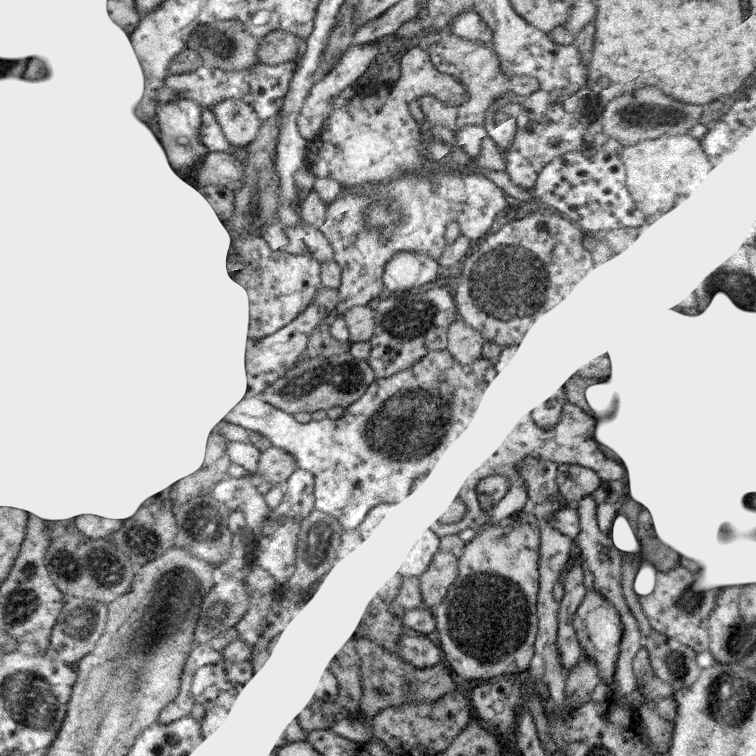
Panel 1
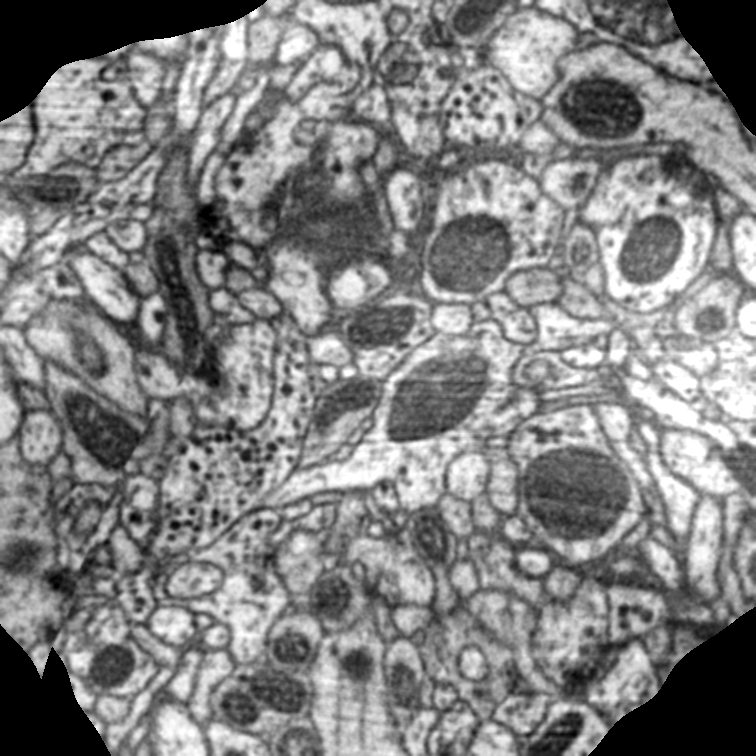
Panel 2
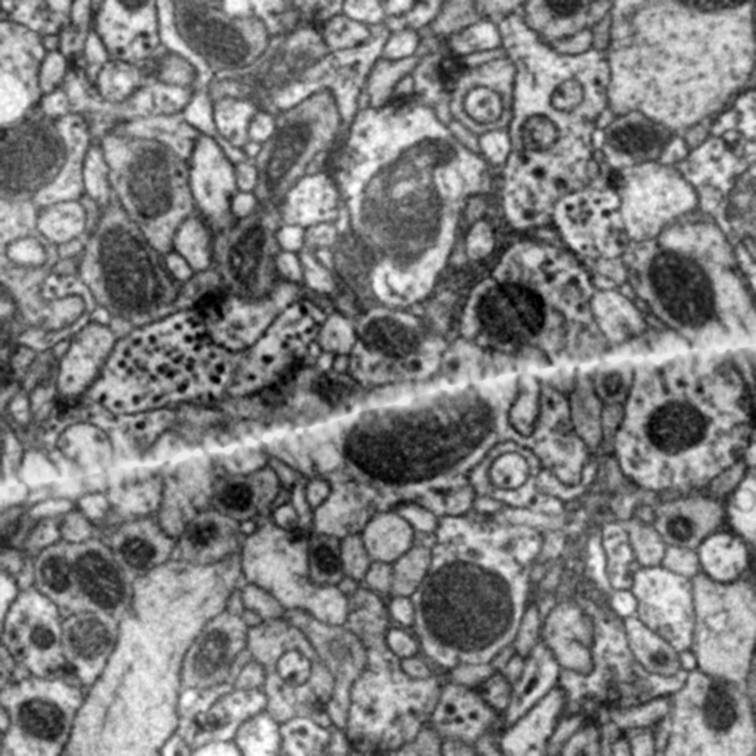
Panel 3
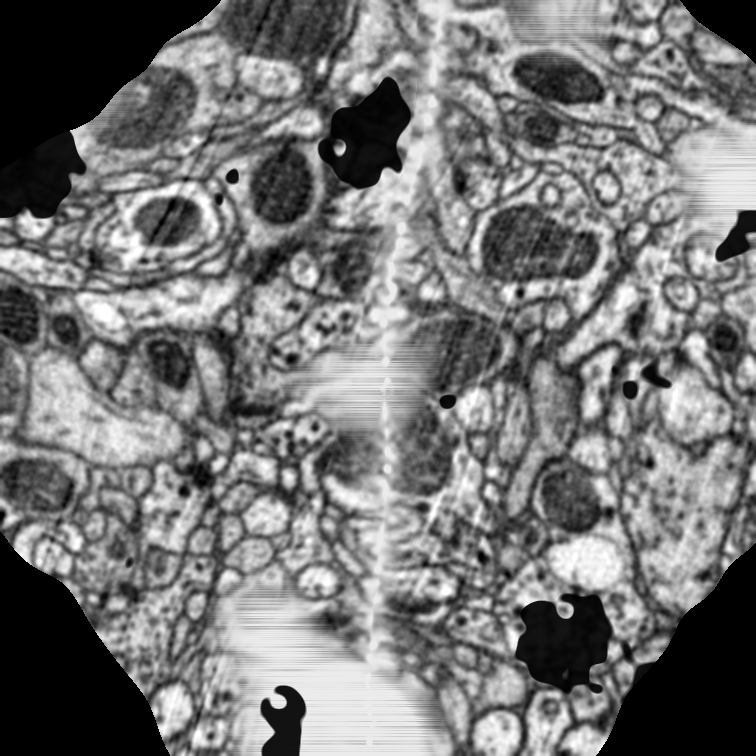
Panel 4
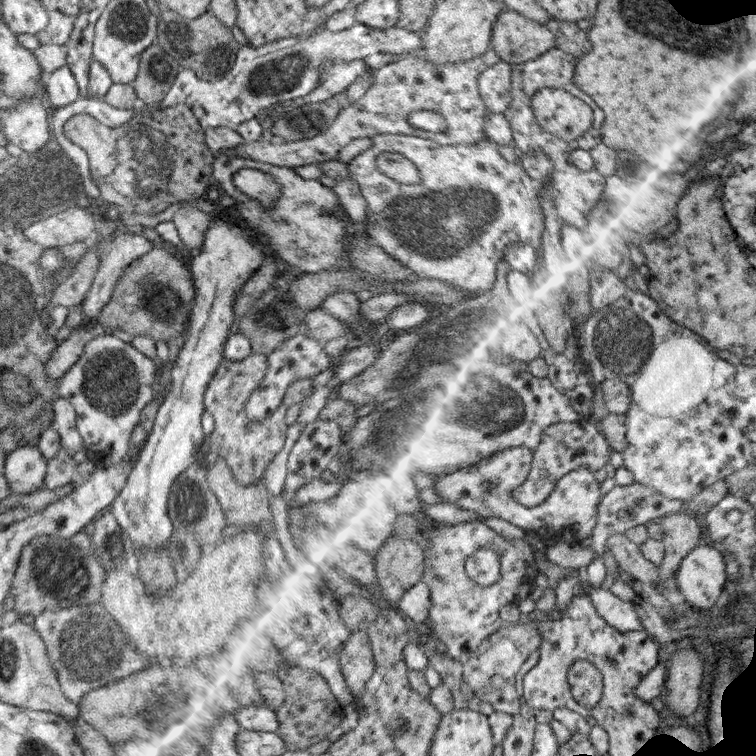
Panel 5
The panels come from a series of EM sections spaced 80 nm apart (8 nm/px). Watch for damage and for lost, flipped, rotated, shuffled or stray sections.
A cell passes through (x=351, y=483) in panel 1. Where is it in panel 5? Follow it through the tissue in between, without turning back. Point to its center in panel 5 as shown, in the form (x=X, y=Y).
(x=458, y=415)

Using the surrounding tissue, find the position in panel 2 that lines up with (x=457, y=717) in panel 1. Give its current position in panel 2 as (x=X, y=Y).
(x=599, y=605)

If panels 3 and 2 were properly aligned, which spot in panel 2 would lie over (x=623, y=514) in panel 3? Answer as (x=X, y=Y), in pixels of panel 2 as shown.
(x=656, y=344)

